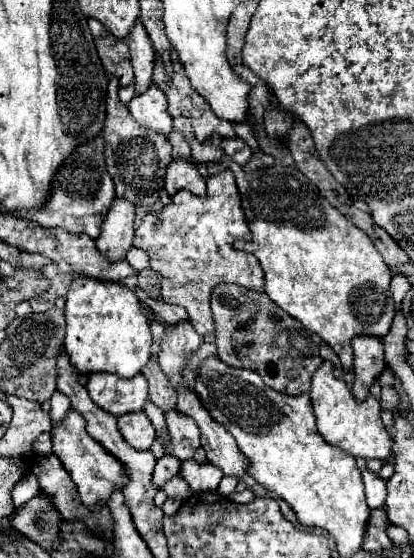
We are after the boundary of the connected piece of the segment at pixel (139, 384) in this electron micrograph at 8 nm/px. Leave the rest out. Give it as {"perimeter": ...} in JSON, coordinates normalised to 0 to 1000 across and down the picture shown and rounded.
{"perimeter":[[[215,668],[215,711],[258,740],[297,744],[345,737],[355,719],[355,679],[336,668],[316,679],[278,668]]]}

